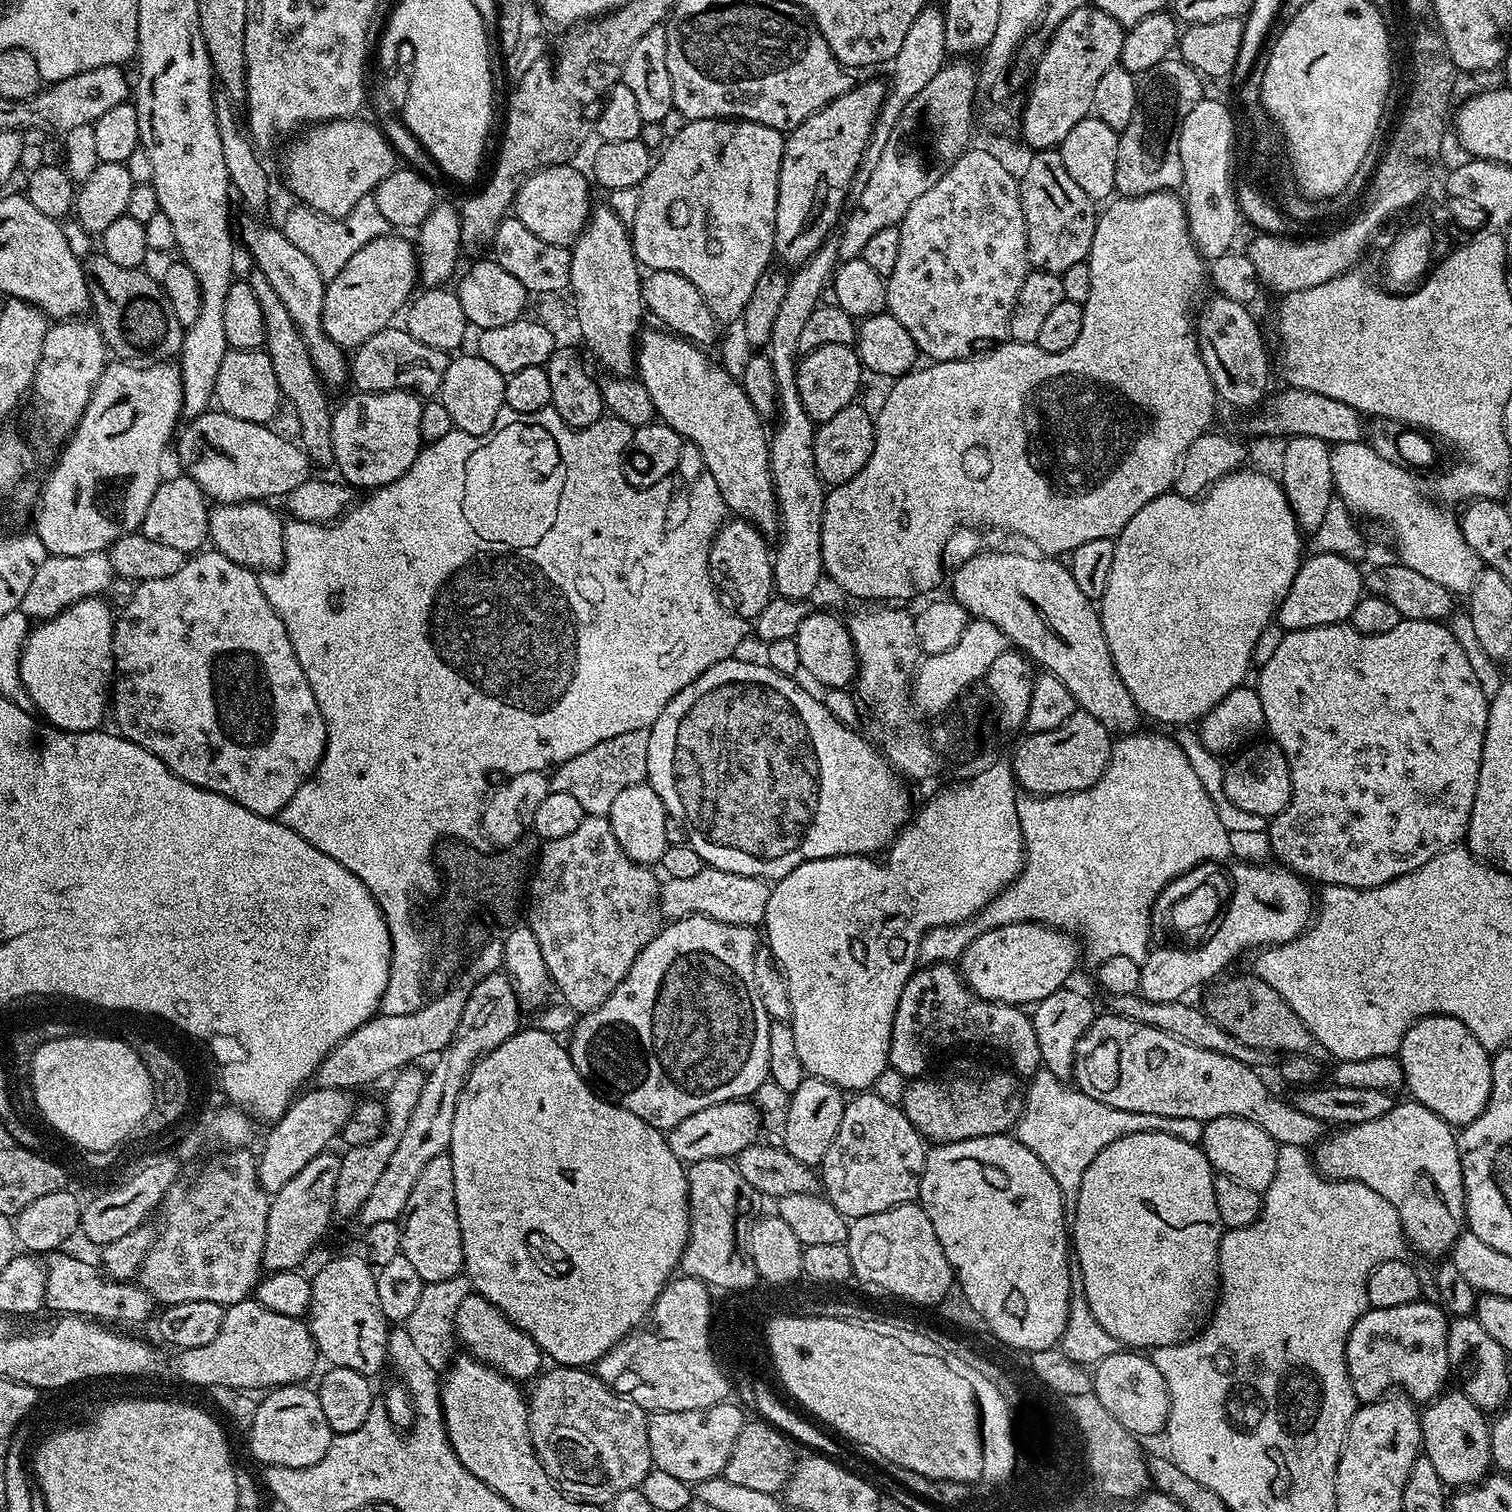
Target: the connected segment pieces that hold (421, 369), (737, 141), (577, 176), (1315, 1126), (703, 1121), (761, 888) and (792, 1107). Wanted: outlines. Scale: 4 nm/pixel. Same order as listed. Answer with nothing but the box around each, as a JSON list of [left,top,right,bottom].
[[350,326,449,398],[630,118,786,326],[514,162,594,245],[1072,1014,1328,1147],[666,1099,760,1165],[658,867,770,925],[782,1075,846,1166]]

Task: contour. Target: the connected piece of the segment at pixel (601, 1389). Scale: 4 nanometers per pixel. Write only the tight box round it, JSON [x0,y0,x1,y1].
[528,1366,654,1505]

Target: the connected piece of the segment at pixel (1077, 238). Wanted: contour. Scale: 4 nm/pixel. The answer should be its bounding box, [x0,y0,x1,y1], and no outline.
[1019,148,1098,273]

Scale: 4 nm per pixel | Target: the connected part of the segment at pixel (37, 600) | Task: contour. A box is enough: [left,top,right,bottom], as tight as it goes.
[19,551,115,620]

